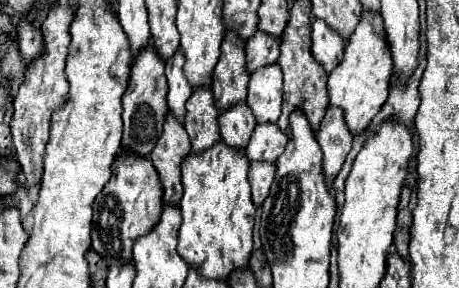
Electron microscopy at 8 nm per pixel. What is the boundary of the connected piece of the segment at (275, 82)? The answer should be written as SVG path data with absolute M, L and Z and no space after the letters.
M268 65L268 69L258 69L252 73L248 83L248 107L256 123L276 123L282 105L282 77L280 67Z

